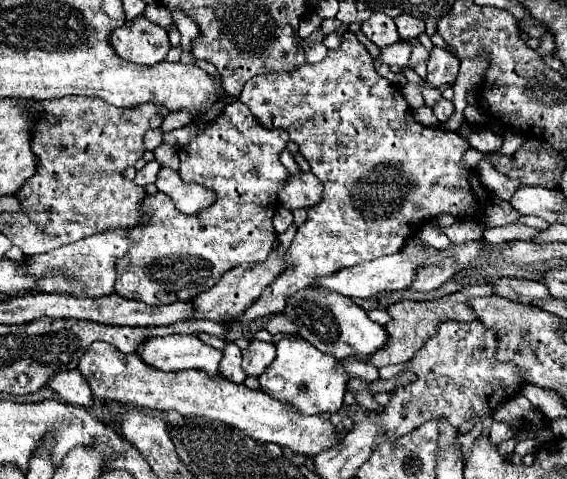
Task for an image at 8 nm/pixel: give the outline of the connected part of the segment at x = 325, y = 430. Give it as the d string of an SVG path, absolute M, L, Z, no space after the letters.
M96 341L88 347L88 351L80 357L78 369L90 383L92 393L106 401L120 401L160 411L174 409L182 415L216 419L242 429L258 443L278 443L280 447L290 447L294 453L304 453L310 457L338 443L334 425L330 421L324 421L318 415L296 415L292 407L282 405L280 401L268 397L264 391L252 391L246 385L238 385L222 377L210 377L204 371L196 369L174 373L160 371L148 363L142 363L136 353L124 355L102 341Z

